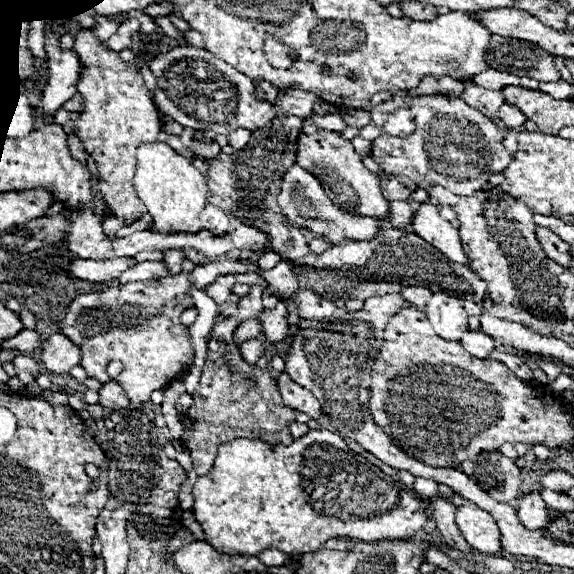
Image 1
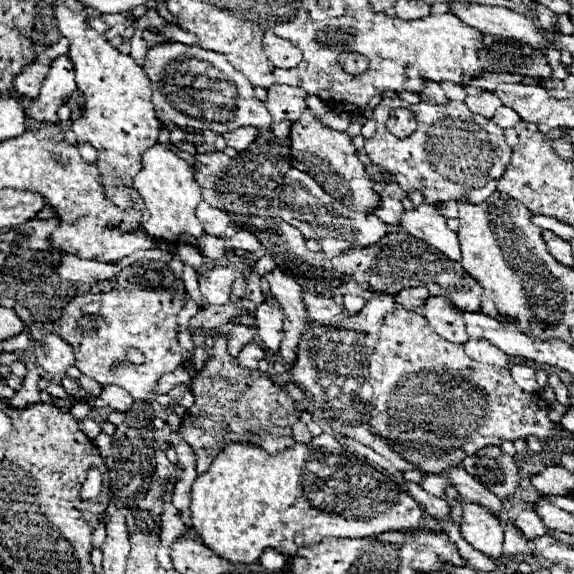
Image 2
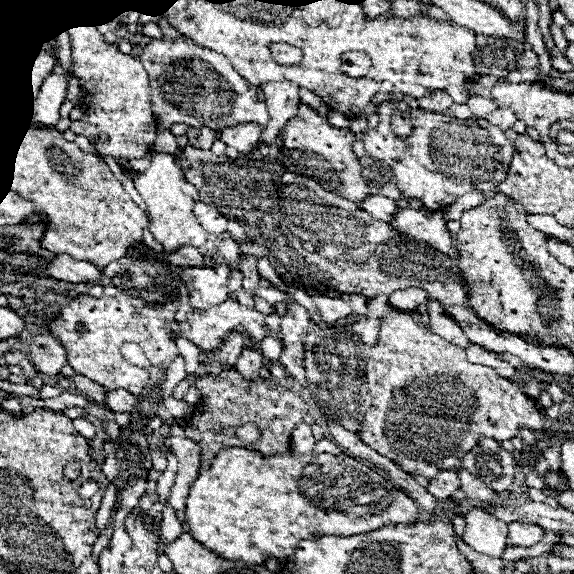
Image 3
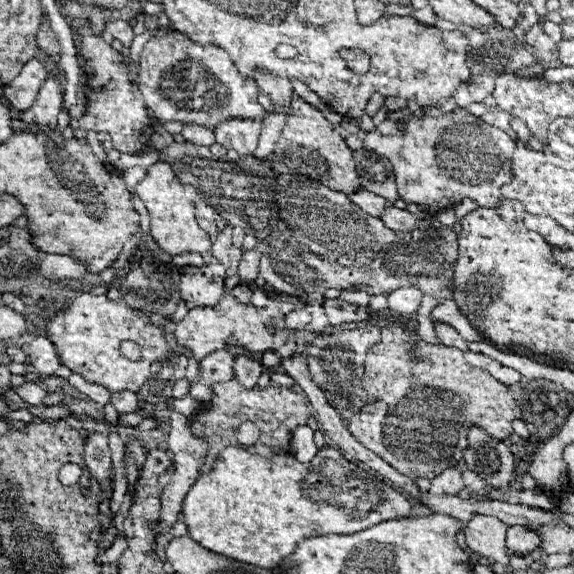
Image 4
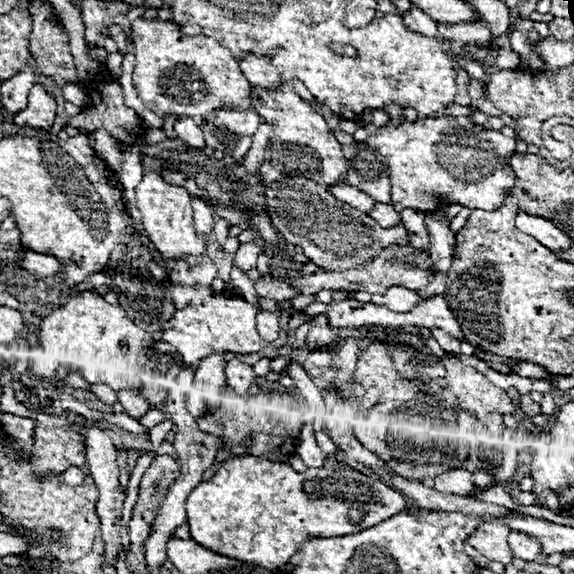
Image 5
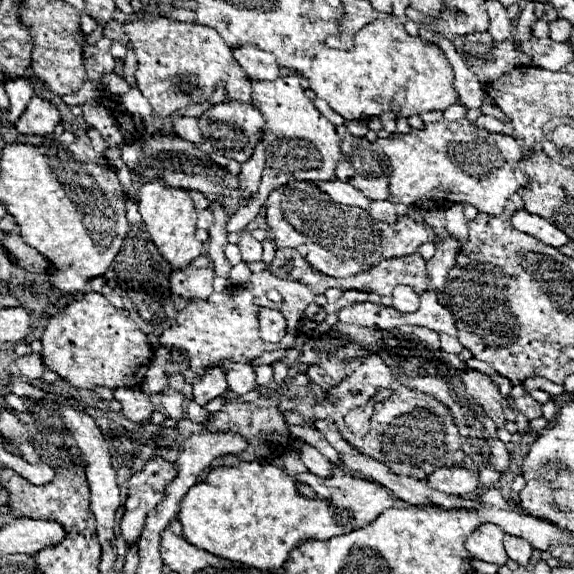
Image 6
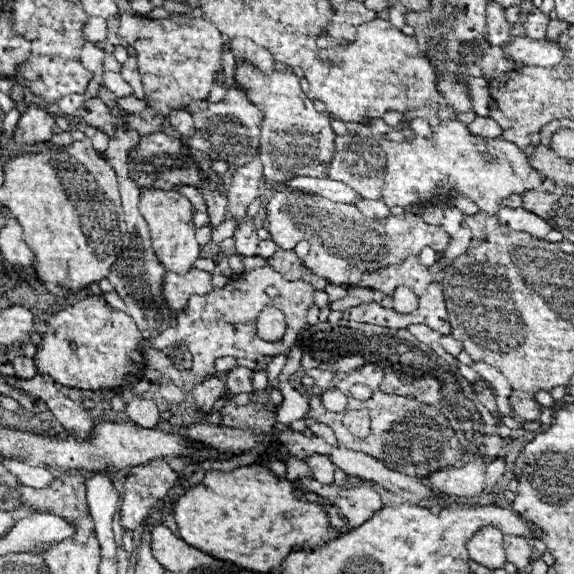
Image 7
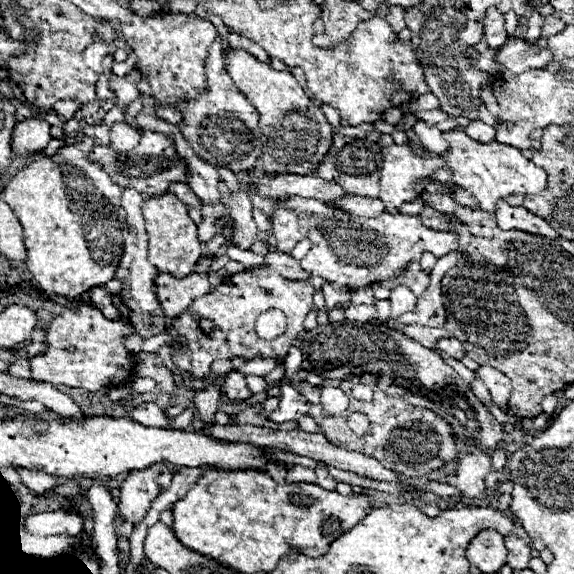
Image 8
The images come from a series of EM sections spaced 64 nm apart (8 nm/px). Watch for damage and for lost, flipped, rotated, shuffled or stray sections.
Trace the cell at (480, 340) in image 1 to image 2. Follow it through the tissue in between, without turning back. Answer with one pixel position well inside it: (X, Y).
(482, 351)

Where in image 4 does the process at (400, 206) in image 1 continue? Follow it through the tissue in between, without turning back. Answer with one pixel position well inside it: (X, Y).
(369, 202)

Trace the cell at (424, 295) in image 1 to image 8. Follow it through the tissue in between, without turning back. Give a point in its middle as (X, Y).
(403, 301)

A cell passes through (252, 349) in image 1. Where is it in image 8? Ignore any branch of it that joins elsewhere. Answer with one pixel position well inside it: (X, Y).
(235, 386)

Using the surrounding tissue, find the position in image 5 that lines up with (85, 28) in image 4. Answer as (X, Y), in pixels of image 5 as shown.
(80, 27)

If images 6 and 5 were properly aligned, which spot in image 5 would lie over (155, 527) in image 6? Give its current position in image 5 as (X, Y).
(160, 528)

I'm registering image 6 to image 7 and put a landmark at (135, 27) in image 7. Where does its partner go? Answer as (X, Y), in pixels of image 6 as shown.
(135, 27)

